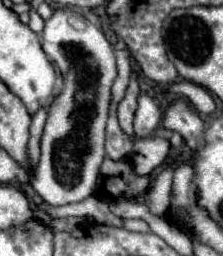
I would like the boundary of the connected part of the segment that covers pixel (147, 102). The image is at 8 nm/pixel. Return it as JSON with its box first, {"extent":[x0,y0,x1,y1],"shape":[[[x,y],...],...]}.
{"extent":[135,95,161,137],"shape":[[[149,95],[139,97],[139,107],[135,111],[135,137],[149,137],[161,121],[161,109]]]}

